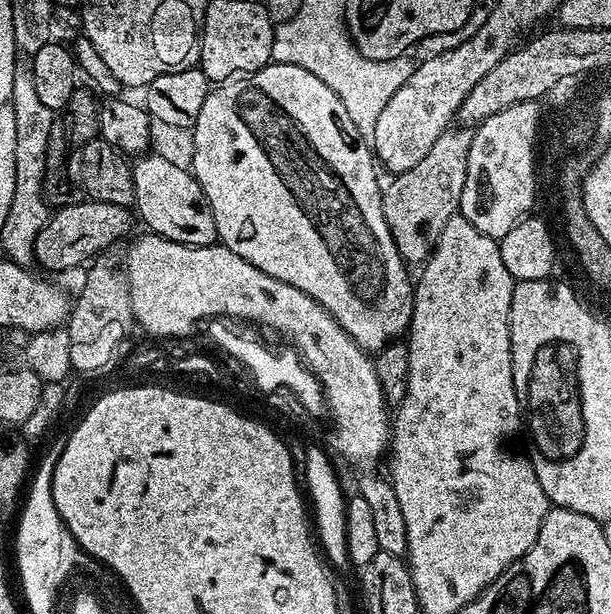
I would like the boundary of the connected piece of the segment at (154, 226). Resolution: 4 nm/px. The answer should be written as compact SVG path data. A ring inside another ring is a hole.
M153 153L137 158L132 166L134 207L139 220L141 217L149 232L188 246L208 246L219 240L205 192L186 167L175 165Z

